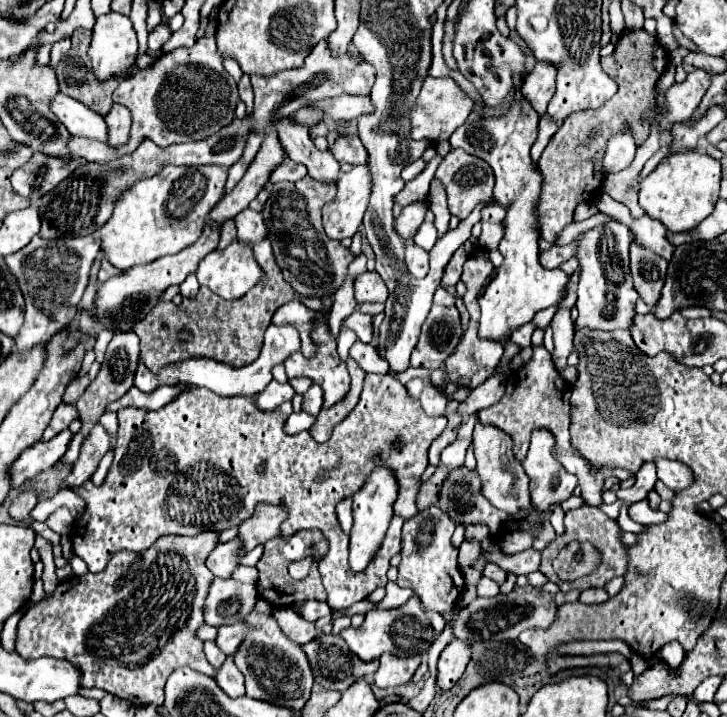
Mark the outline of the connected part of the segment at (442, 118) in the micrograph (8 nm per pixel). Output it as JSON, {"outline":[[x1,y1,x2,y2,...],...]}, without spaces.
{"outline":[[432,78,424,80,422,92,416,98,412,112,410,112,410,138,414,140,430,140,434,144,448,140,450,134,462,126,472,112,474,102,464,94,464,90,452,78]]}

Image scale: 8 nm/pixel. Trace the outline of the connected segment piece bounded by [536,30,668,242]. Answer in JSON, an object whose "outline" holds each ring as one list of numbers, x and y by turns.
{"outline":[[626,30,616,46,616,52,608,58,602,58,602,68,612,80,616,80,618,92,600,108,588,108,570,114,538,162,538,170,542,174,542,190,536,204,536,216,540,237,544,240,554,242,562,228,572,222,574,208,582,200,588,200,592,192,596,194,600,190,602,158,606,142,612,134,622,132,626,124,630,124,638,146,648,138,650,132,648,126,640,126,640,114,654,102,654,86,666,64,668,52,658,44,656,36,648,34,646,30]]}

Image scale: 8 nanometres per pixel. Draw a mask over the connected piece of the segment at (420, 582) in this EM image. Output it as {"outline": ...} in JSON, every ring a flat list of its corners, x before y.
{"outline":[[428,506,418,512,402,526,402,562,398,566,398,586,410,588,430,612,450,612,452,602,458,598,454,578,460,576,458,570,458,550,452,548,450,538,454,532,454,522,448,514,442,514,438,506]]}

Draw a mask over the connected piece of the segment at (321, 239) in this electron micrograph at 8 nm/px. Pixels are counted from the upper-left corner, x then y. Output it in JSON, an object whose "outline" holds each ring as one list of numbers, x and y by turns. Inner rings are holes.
{"outline":[[306,176,298,182,280,182,274,184,272,198,264,204,264,224,272,238,272,248,276,262,284,274,284,278,294,286,294,290,302,296,320,296,320,294,334,294,336,286,344,282,348,272,348,264,354,260,350,250,344,248,340,242,332,242,322,228,320,210,326,202,332,200,336,194,336,186,324,186,314,178],[276,220,280,228,276,228]]}

